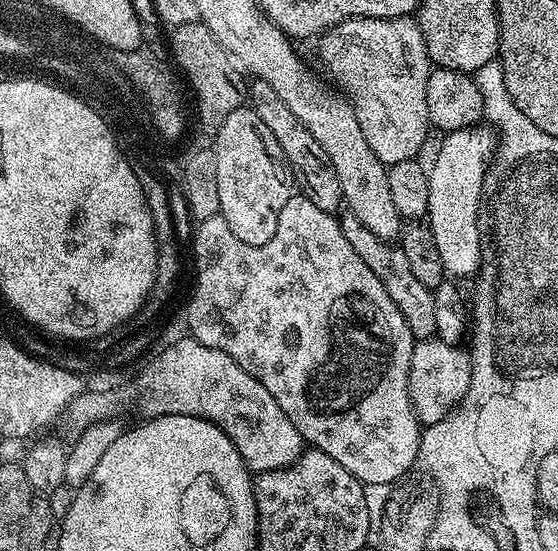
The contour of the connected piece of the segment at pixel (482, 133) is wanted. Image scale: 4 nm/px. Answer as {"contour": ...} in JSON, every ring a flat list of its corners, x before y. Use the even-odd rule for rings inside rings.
{"contour":[[474,126,464,128,458,132,448,133,444,137,437,157,431,161,435,170,435,184,429,184,429,210,427,220,435,220,432,230,451,228,453,222,443,220,457,220,459,232,465,232,465,222,479,222,480,212,483,212,483,183,485,173,493,159,494,151,499,143,494,129,489,126]]}

